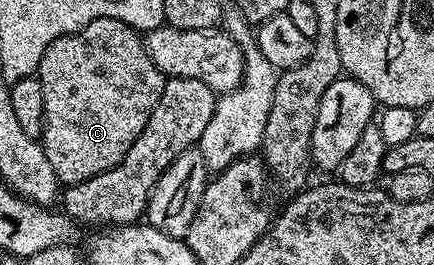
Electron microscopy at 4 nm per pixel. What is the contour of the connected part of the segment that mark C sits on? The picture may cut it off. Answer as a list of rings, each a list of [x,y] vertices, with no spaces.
[[[94,19],[94,23],[82,27],[78,32],[54,39],[54,43],[50,43],[50,47],[46,47],[46,51],[42,55],[38,76],[44,92],[42,144],[46,151],[46,159],[50,159],[50,167],[54,167],[54,175],[64,187],[77,185],[86,179],[94,179],[94,175],[102,175],[102,171],[110,171],[110,167],[122,163],[126,151],[130,151],[130,147],[134,147],[134,139],[138,139],[138,135],[142,135],[142,127],[146,127],[146,123],[150,119],[150,111],[154,111],[154,107],[158,107],[158,99],[162,95],[166,80],[164,74],[158,71],[158,67],[154,67],[144,46],[144,37],[137,30],[131,29],[128,22],[114,19]]]

